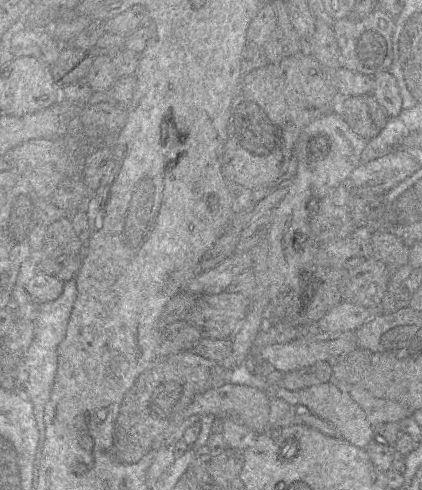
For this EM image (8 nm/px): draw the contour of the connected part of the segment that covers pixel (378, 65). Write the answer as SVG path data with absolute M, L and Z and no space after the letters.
M375 8L359 21L349 17L335 20L333 31L340 49L340 67L365 75L374 76L382 71L389 71L393 60L392 36L395 19L381 8Z

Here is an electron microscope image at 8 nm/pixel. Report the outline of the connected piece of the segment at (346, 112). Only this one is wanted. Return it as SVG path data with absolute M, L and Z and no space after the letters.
M372 94L346 98L338 114L356 134L367 141L377 136L390 118Z

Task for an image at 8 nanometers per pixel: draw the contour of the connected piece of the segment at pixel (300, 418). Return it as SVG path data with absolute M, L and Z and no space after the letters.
M271 397L269 429L293 425L315 428L329 436L340 436L334 425L309 412L305 407L291 405L278 397Z

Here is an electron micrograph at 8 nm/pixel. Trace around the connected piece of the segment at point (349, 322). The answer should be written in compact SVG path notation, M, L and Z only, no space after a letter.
M342 301L318 322L320 333L355 331L370 319L380 314L380 308L366 308Z

